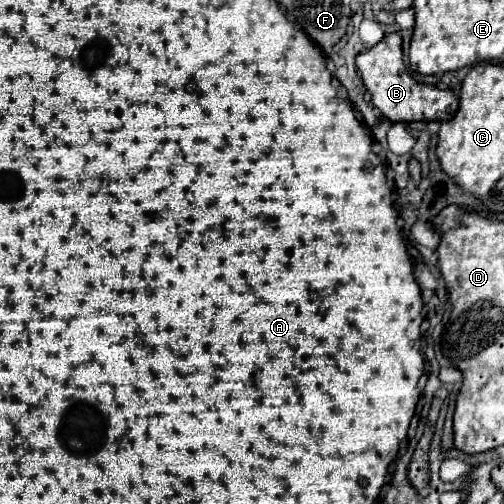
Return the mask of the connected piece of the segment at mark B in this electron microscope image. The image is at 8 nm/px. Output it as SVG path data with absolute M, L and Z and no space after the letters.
M388 33L378 45L356 57L356 67L362 73L366 89L372 93L372 105L378 107L394 123L410 121L448 121L458 109L458 97L450 89L438 89L434 85L422 85L414 81L402 61L402 37L400 33Z

